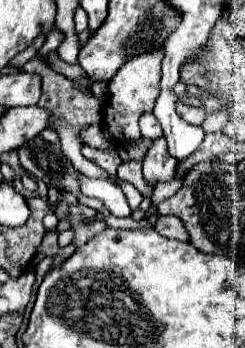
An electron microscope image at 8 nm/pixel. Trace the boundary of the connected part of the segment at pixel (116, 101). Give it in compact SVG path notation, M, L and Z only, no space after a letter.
M146 52L144 56L136 56L136 60L128 60L128 64L124 64L120 72L116 72L116 76L108 82L110 100L108 104L104 104L102 120L108 132L114 136L116 144L130 144L140 138L138 118L142 112L152 110L152 104L156 102L162 58L164 58L164 52Z

